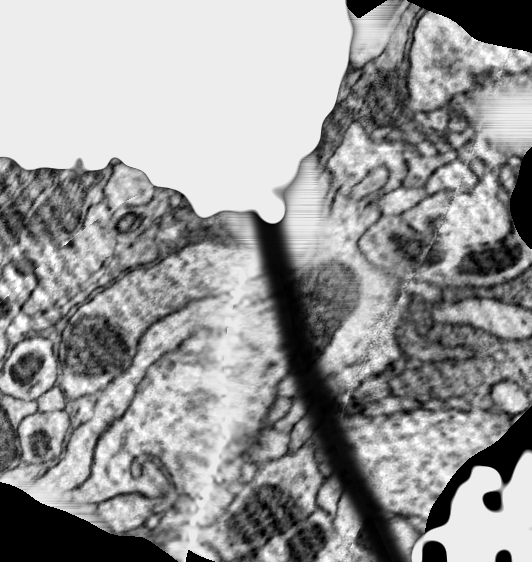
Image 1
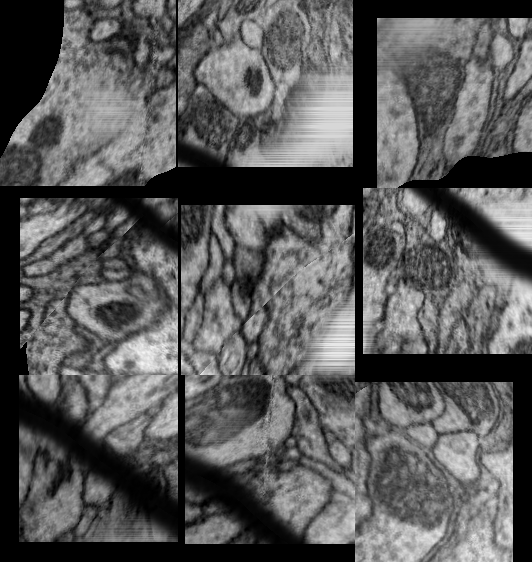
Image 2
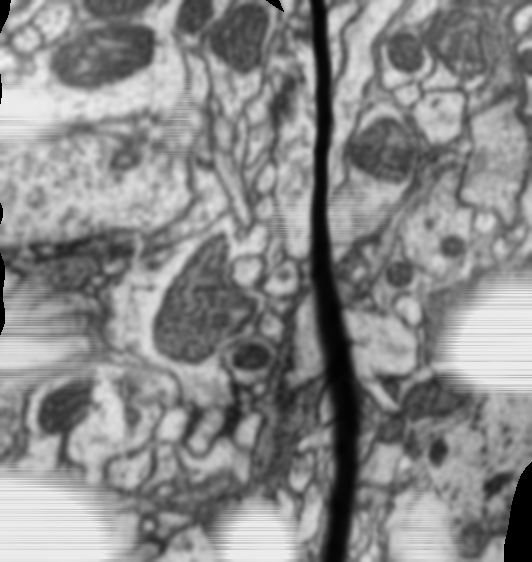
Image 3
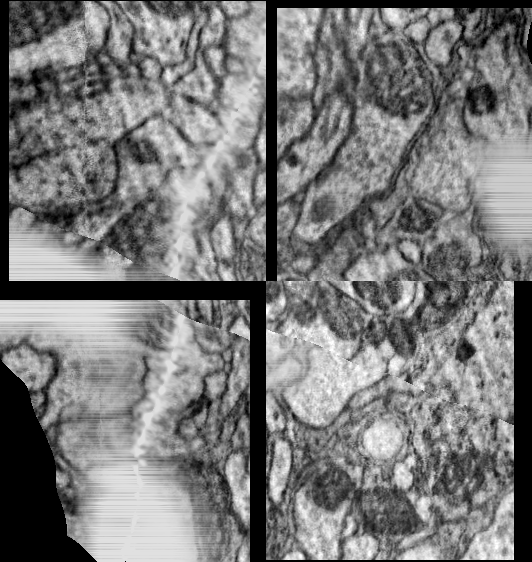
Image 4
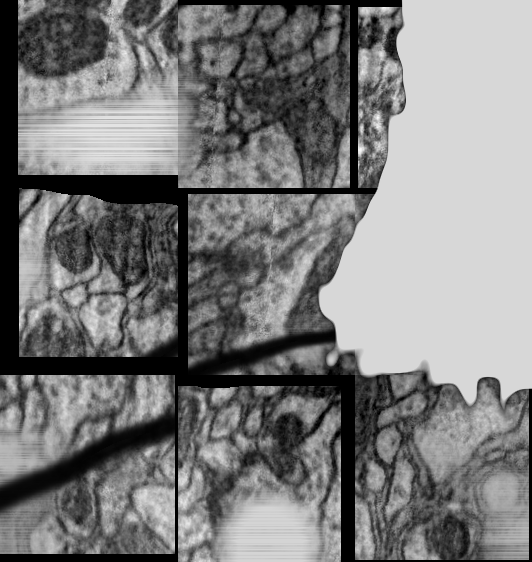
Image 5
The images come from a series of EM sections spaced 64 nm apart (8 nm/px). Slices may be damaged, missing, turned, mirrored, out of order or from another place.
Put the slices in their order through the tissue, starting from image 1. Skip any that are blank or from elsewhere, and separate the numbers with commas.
1, 3, 5, 2, 4

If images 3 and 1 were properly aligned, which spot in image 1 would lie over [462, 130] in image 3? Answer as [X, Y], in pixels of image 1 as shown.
[12, 350]

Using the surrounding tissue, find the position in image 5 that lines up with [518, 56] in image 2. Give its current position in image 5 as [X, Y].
[390, 485]

